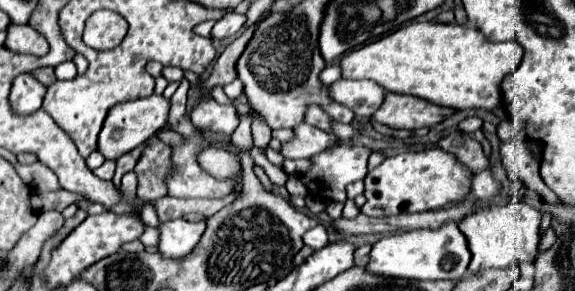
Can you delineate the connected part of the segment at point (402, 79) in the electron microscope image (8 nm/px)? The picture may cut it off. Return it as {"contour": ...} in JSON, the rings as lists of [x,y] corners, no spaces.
{"contour":[[[412,21],[340,59],[344,79],[370,79],[387,92],[414,95],[452,109],[500,109],[500,83],[522,61],[522,47],[514,41],[486,41],[478,29],[458,23]]]}

